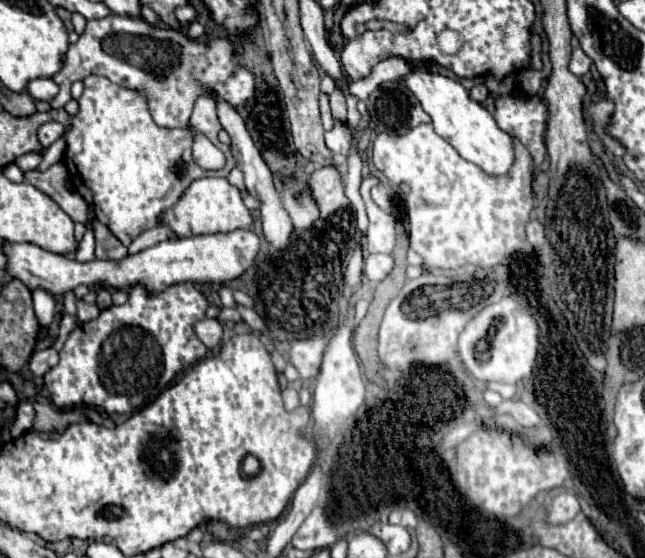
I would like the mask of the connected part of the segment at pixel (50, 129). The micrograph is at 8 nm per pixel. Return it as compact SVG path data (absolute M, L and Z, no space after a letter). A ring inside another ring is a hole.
M55 121L45 123L45 125L39 127L39 133L37 133L37 135L39 135L41 147L47 149L51 143L55 143L55 141L63 135L63 125L61 125L61 123L55 123Z

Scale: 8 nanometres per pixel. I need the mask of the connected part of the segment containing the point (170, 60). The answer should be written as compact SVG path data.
M115 13L87 21L79 41L69 45L63 67L53 77L59 85L59 93L51 101L51 107L63 107L71 99L71 83L83 81L87 75L101 75L121 87L143 91L149 99L151 115L161 127L189 127L193 103L205 91L239 107L253 95L255 85L251 71L237 67L233 61L231 43L227 39L215 39L203 45L181 31L159 25L153 27L139 17L115 17Z

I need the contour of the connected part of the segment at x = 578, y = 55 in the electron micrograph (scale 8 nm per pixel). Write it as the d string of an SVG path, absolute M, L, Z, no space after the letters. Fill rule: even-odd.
M575 45L573 57L571 57L571 63L569 63L569 71L577 77L583 77L583 75L589 73L589 69L591 69L591 59L581 51L581 47Z

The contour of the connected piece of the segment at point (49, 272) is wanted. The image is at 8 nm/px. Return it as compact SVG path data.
M237 229L233 233L217 233L217 235L201 235L189 239L169 239L161 241L141 253L125 257L123 261L87 261L77 263L75 259L67 259L65 255L49 253L33 243L11 243L3 241L1 251L7 257L7 273L13 279L23 281L31 291L43 289L53 295L67 293L77 285L105 285L109 289L127 289L137 283L145 285L149 291L163 291L169 285L193 281L193 283L225 283L239 277L255 259L259 251L259 237L249 229Z

